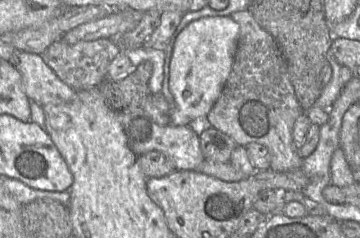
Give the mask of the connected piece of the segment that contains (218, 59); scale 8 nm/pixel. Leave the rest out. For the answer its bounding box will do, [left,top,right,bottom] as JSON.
[169,16,239,119]

